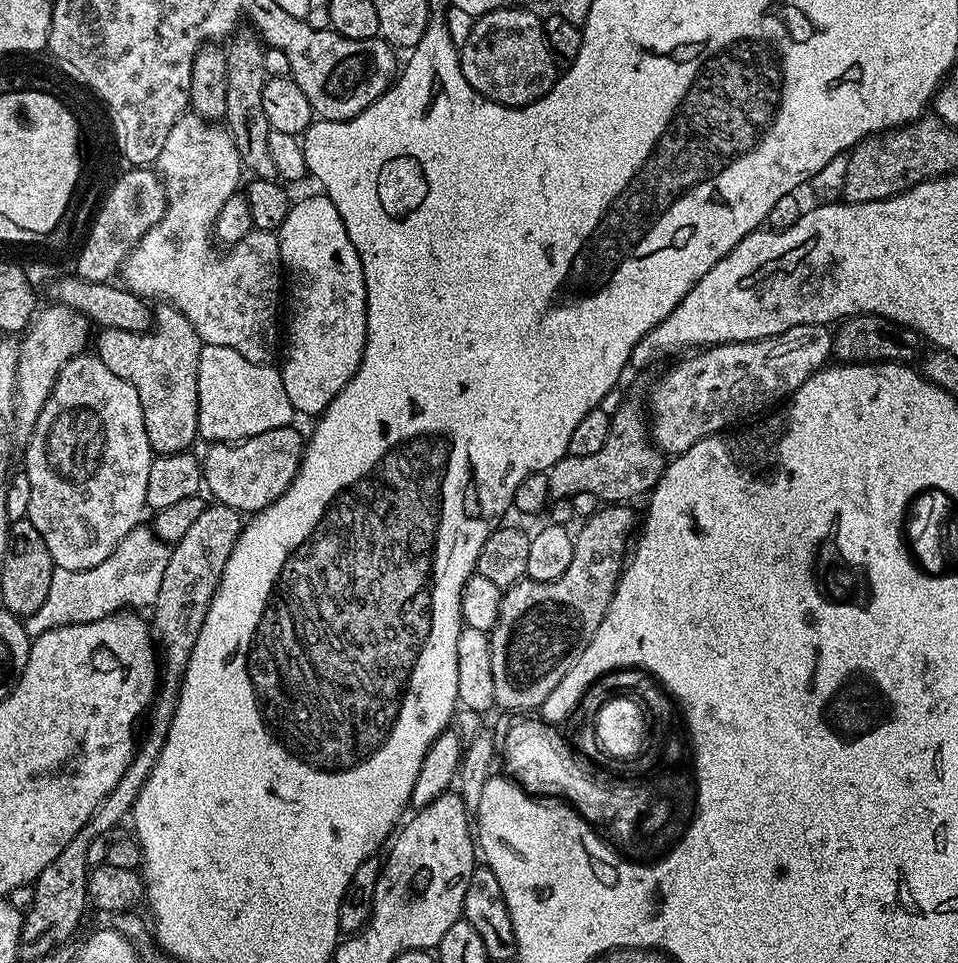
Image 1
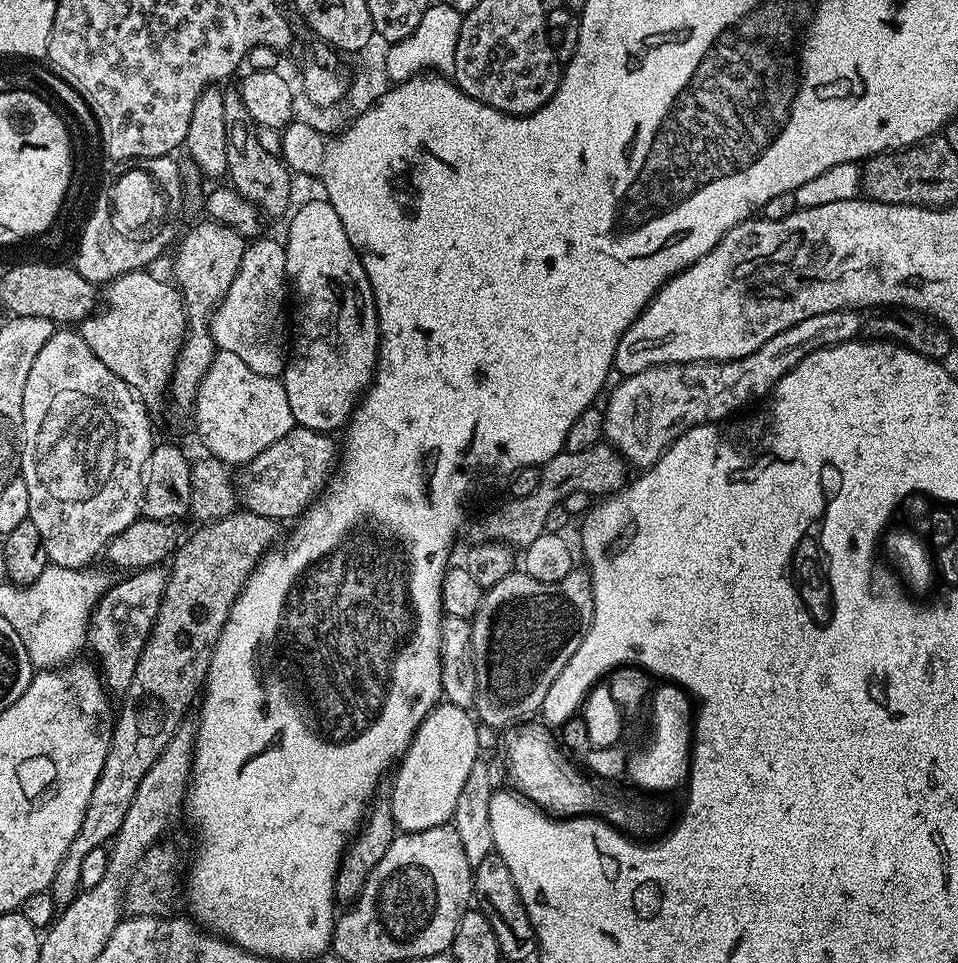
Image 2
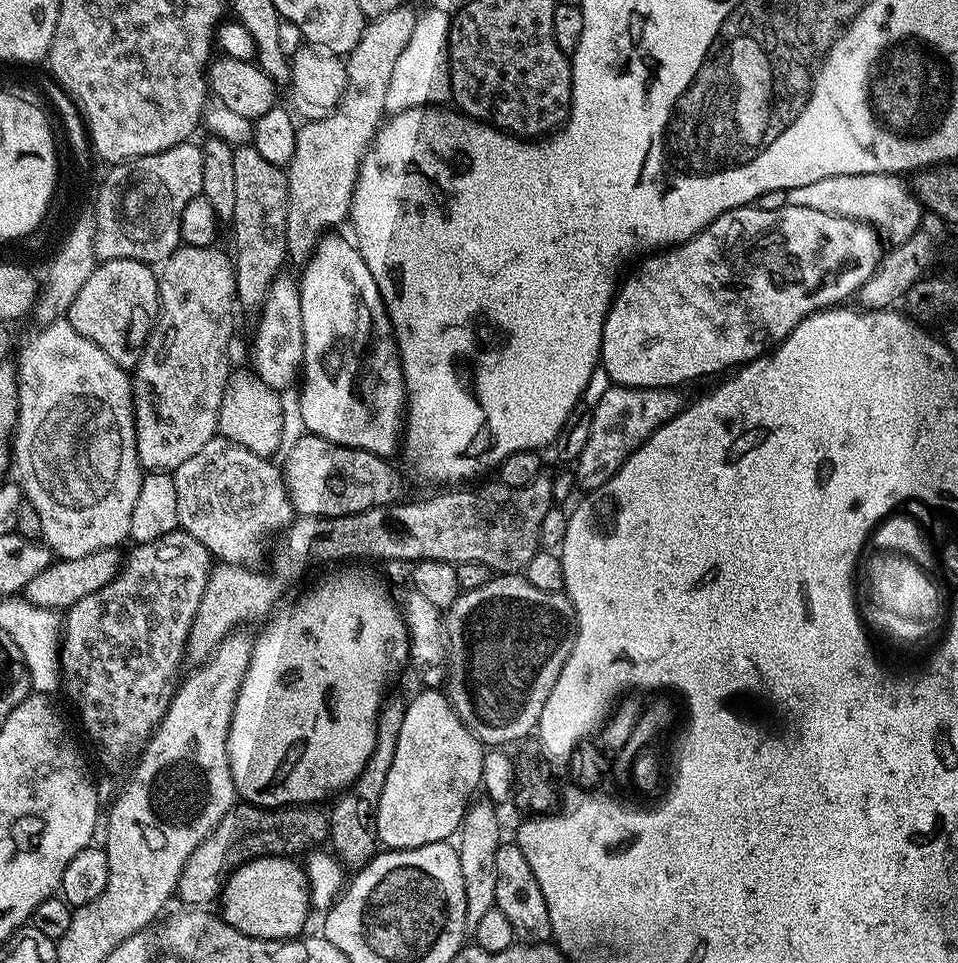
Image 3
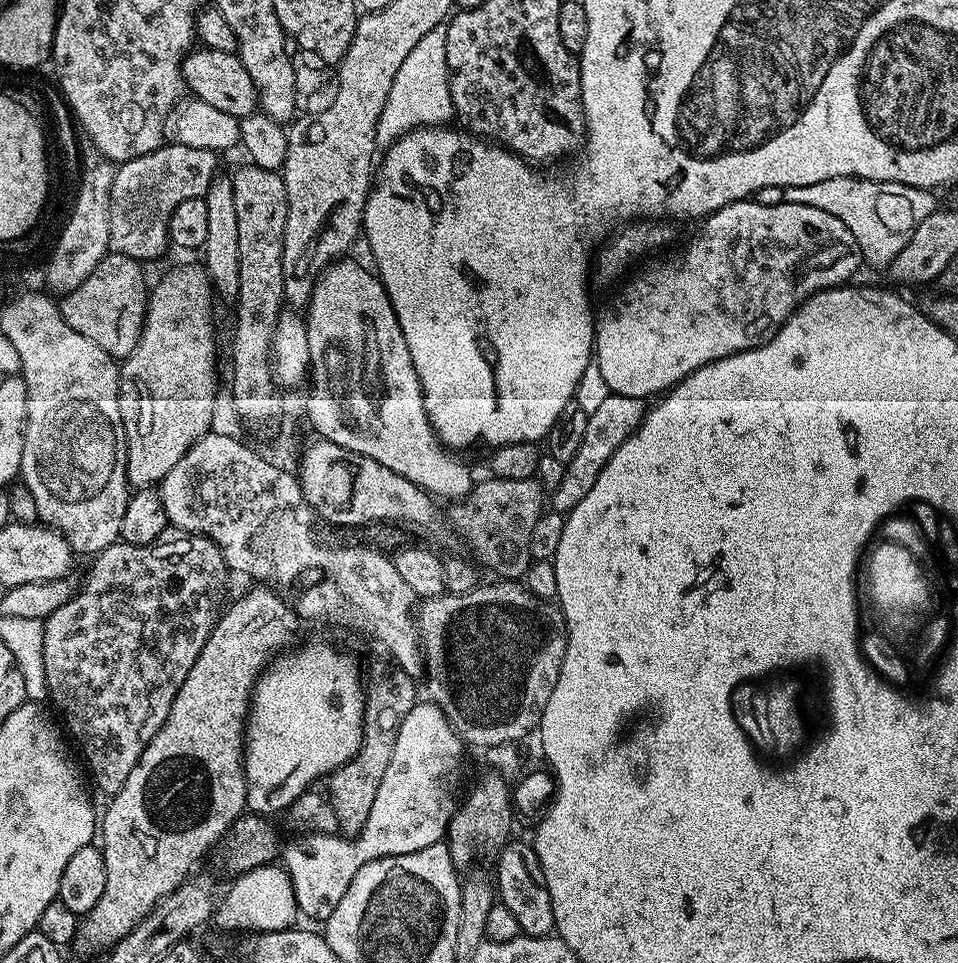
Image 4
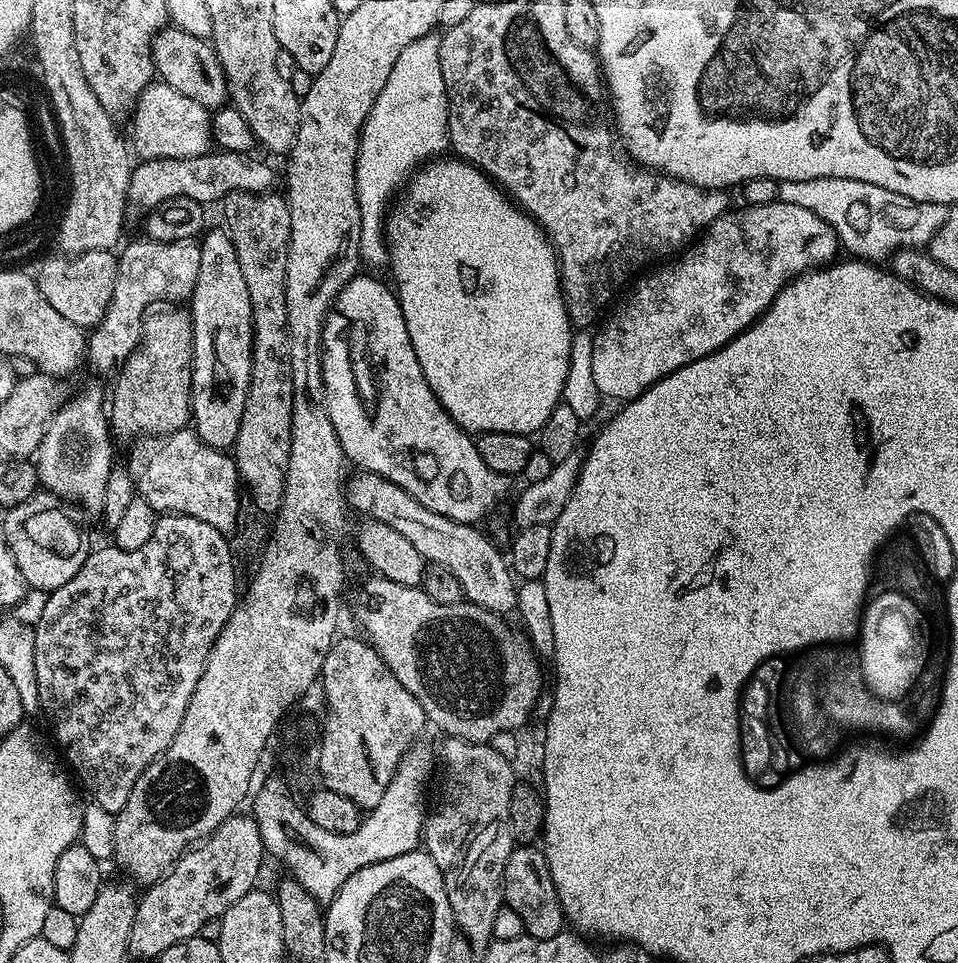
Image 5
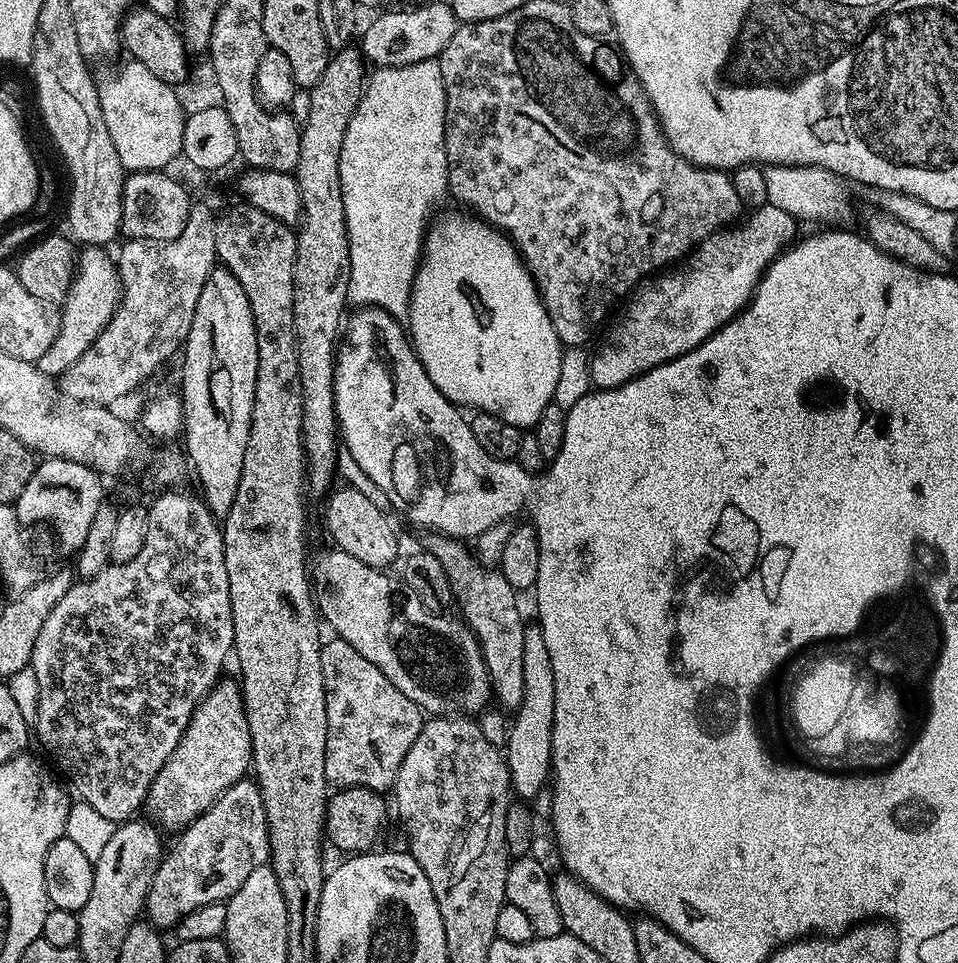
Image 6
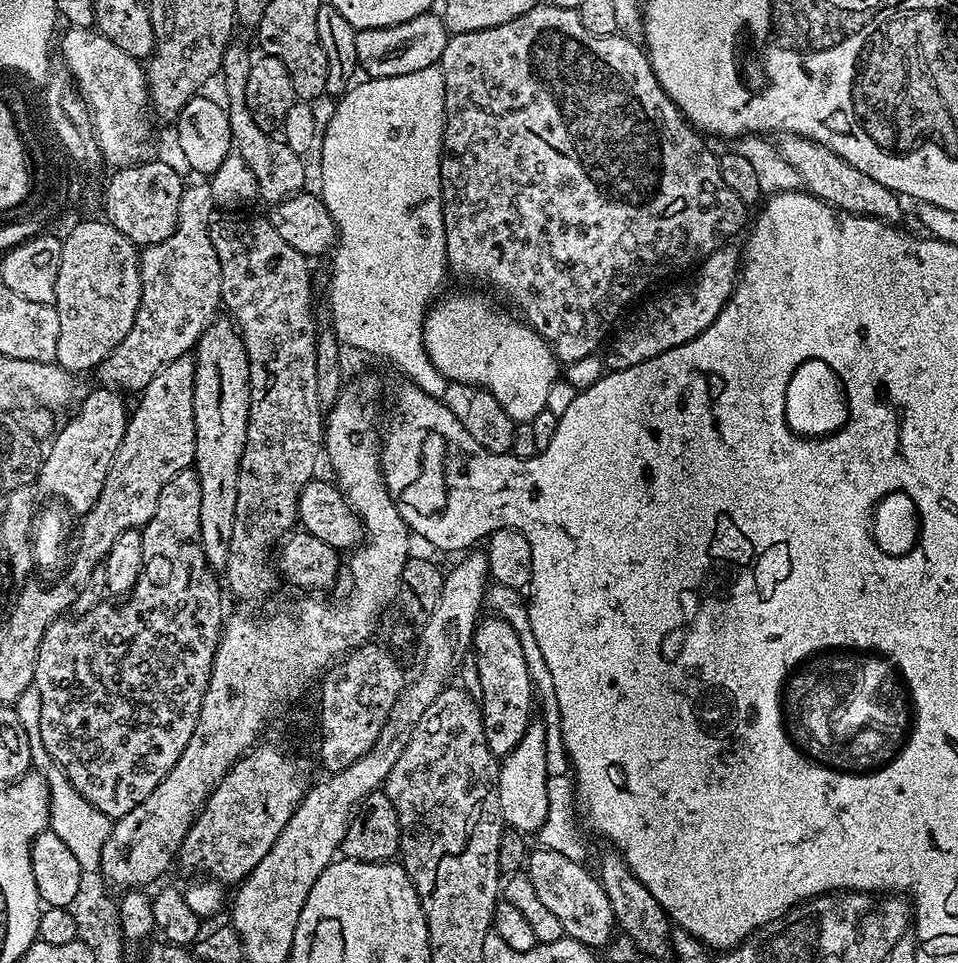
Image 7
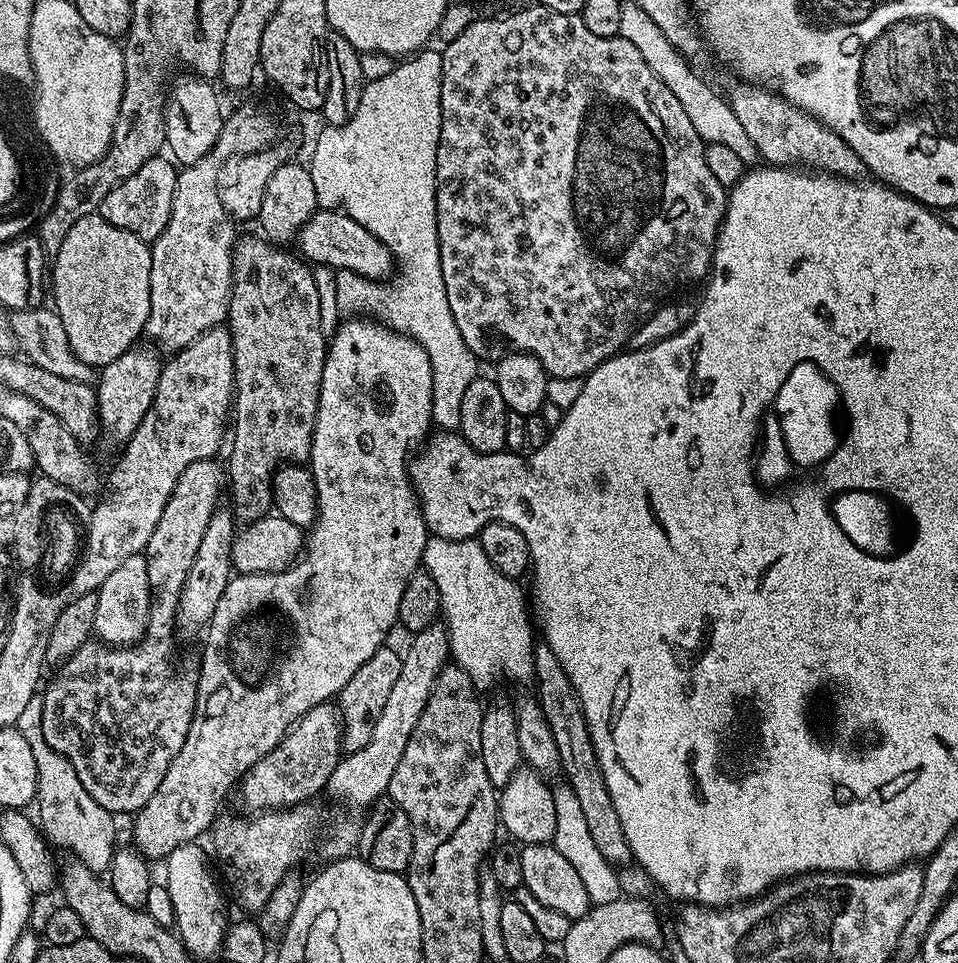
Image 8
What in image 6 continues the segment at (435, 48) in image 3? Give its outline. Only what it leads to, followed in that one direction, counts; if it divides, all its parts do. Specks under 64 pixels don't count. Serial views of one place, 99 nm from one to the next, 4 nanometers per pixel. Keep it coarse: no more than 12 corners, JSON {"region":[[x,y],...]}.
{"region":[[439,59],[373,72],[339,156],[348,304],[408,315],[448,189]]}

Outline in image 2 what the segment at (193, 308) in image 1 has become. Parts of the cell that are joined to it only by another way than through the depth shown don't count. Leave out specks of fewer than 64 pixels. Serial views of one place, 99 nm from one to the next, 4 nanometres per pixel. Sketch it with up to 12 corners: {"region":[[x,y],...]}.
{"region":[[257,238],[210,317],[212,340],[279,377],[286,250]]}

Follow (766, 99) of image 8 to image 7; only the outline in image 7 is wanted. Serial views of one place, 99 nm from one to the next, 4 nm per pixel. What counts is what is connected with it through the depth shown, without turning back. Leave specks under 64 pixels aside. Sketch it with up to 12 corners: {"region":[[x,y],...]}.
{"region":[[779,137],[800,184],[856,216],[901,223],[901,197],[834,150]]}

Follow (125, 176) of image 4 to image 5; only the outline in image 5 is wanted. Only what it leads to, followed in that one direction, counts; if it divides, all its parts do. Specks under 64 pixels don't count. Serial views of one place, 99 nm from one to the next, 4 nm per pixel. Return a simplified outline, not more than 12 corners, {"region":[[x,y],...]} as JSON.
{"region":[[247,152],[140,160],[128,203],[147,214],[185,196],[271,192],[276,172]]}

